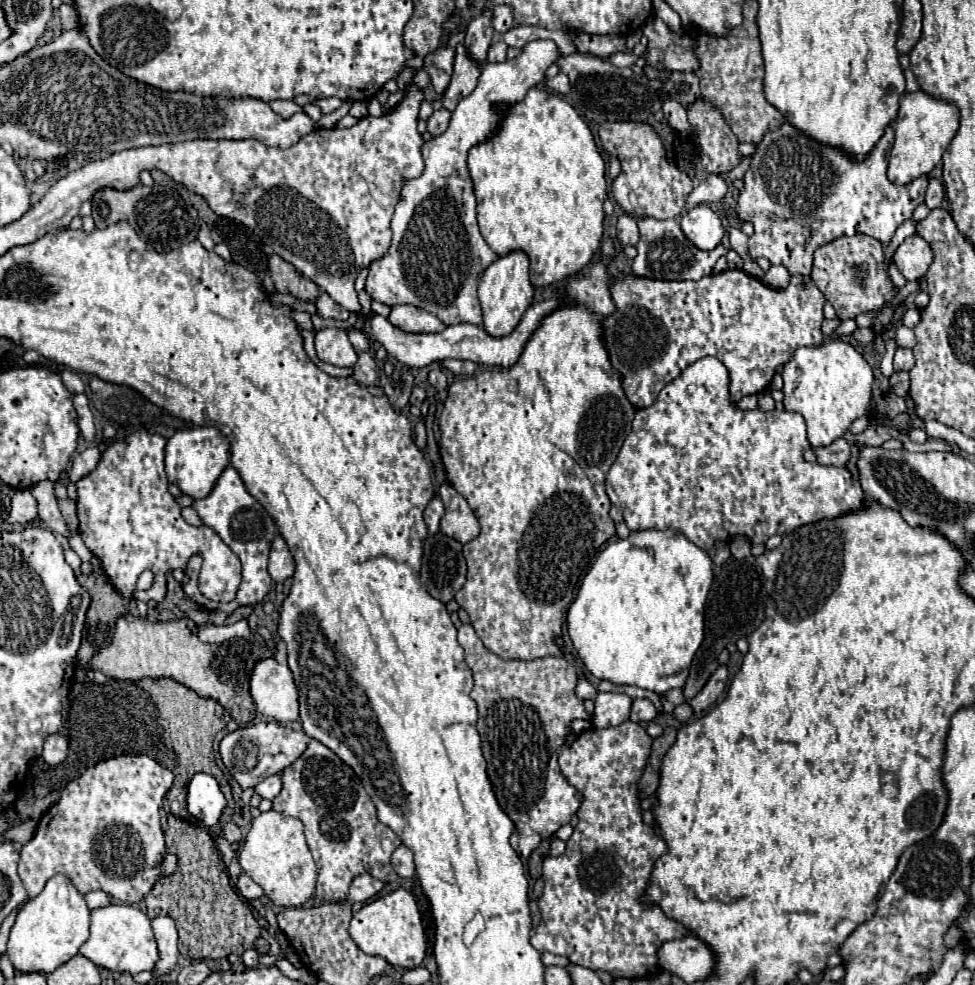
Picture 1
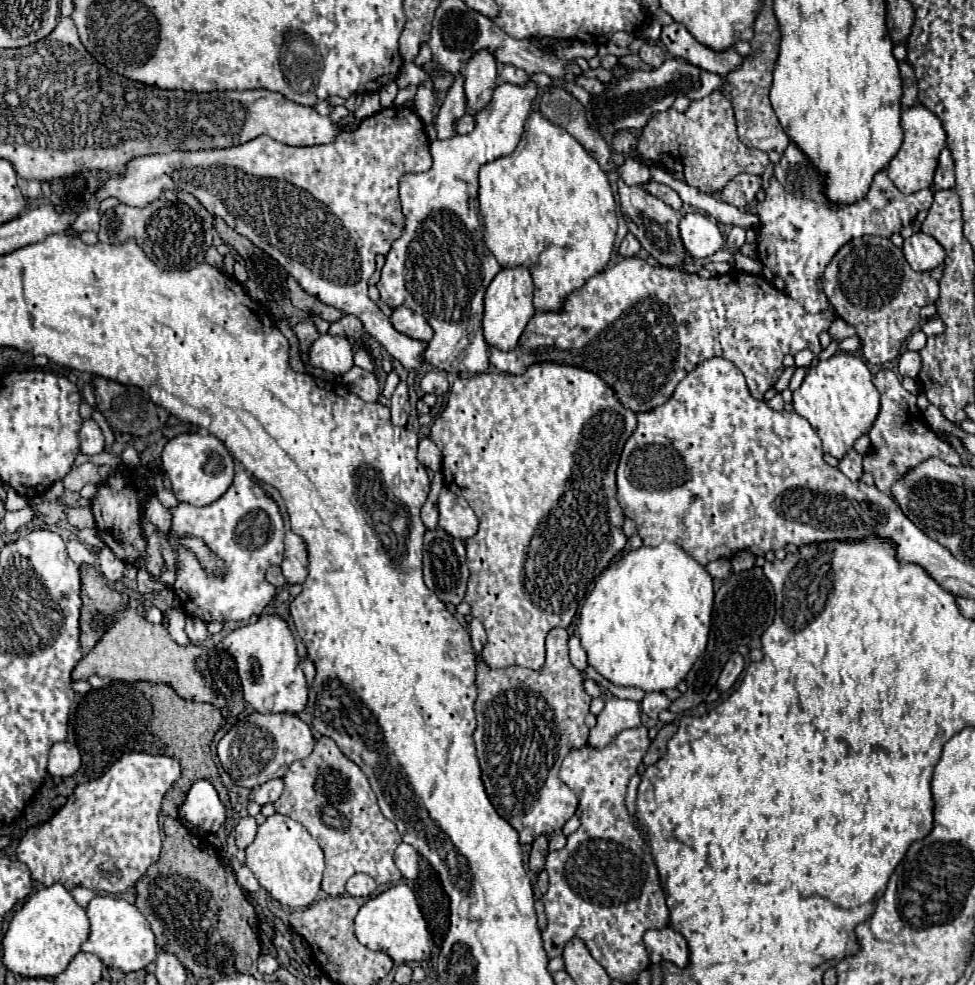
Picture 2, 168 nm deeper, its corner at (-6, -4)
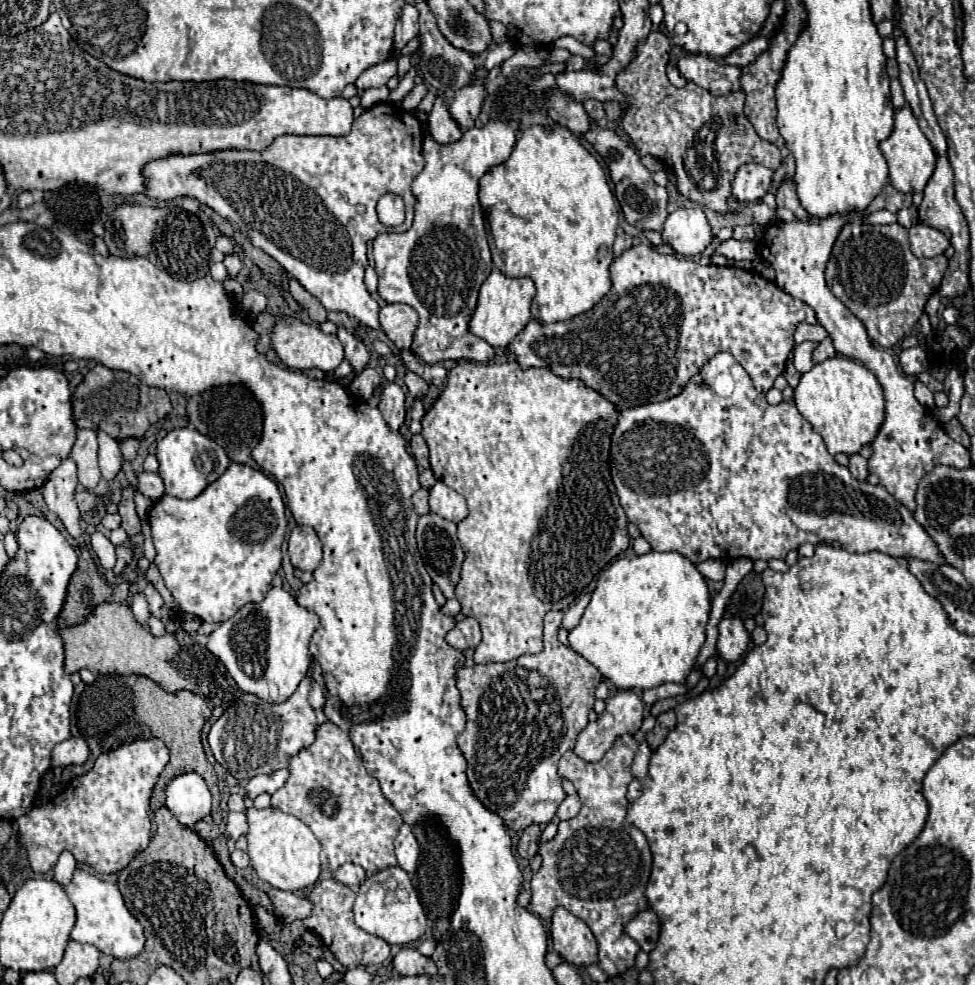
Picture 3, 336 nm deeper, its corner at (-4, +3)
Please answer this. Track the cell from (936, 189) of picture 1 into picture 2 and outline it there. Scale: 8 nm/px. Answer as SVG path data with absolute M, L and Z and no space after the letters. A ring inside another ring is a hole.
M945 147L945 149L941 151L941 157L939 157L939 167L937 167L935 179L933 179L933 189L935 189L935 191L947 191L947 189L953 189L953 187L955 187L953 159L951 159L949 149Z

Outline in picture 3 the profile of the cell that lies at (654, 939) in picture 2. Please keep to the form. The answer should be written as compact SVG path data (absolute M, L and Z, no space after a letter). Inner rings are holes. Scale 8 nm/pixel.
M653 910L637 912L629 924L625 924L625 934L629 934L645 952L651 952L659 938L659 918Z

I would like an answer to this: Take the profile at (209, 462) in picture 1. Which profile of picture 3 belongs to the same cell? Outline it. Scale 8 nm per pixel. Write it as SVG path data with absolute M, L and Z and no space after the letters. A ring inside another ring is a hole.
M175 428L175 430L171 430L157 444L155 456L159 460L159 476L165 484L165 494L181 498L181 500L189 500L189 498L199 496L229 466L229 458L225 454L225 450L217 442L199 434L195 428Z

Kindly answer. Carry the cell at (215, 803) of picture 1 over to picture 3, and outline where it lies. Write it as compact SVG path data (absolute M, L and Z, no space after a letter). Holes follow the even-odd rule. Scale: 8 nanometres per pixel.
M179 774L165 788L165 806L177 816L183 826L193 826L211 812L211 792L205 780L195 774Z

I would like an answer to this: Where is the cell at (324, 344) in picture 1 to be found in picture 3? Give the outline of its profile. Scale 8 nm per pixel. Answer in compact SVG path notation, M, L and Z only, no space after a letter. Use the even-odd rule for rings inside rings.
M285 314L275 316L275 326L271 330L271 348L277 352L279 360L291 370L319 368L327 374L333 372L343 360L343 346L337 336L323 334L317 326L309 326L297 318L285 318Z

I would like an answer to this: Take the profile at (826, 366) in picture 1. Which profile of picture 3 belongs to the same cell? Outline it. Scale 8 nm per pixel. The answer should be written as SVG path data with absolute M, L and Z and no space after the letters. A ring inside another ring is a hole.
M839 354L815 364L801 376L799 386L795 388L795 406L813 430L821 434L833 456L839 452L857 454L865 444L875 440L885 420L885 400L877 378L861 362Z

